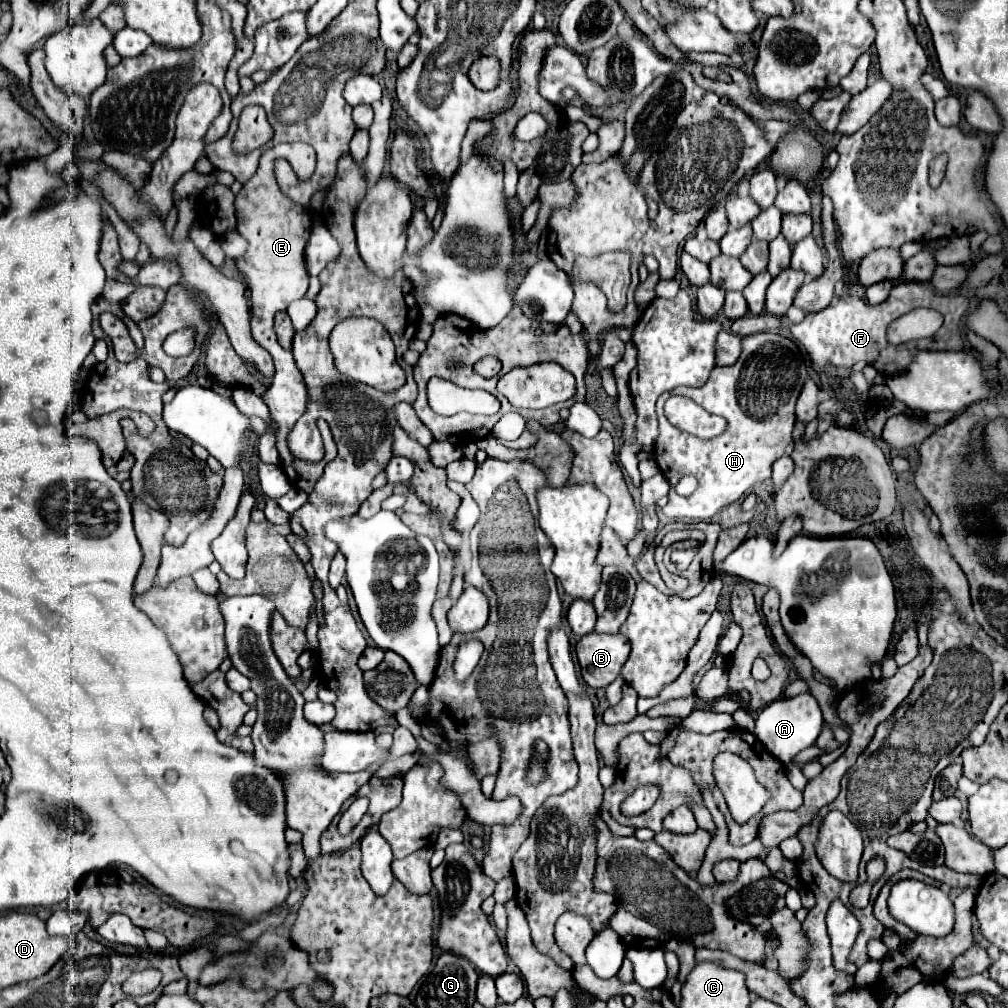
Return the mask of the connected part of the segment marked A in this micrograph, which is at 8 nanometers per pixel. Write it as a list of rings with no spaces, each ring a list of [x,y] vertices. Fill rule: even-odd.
[[[808,693],[797,695],[793,699],[777,699],[769,703],[757,717],[755,735],[767,747],[767,751],[781,759],[781,763],[789,763],[801,749],[811,747],[821,733],[824,719],[816,699]]]

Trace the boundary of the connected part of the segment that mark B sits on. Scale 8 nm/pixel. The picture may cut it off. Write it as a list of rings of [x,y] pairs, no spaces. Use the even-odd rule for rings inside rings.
[[[591,631],[577,641],[575,653],[585,683],[595,689],[607,687],[619,677],[629,657],[629,639],[621,633],[607,635]]]

